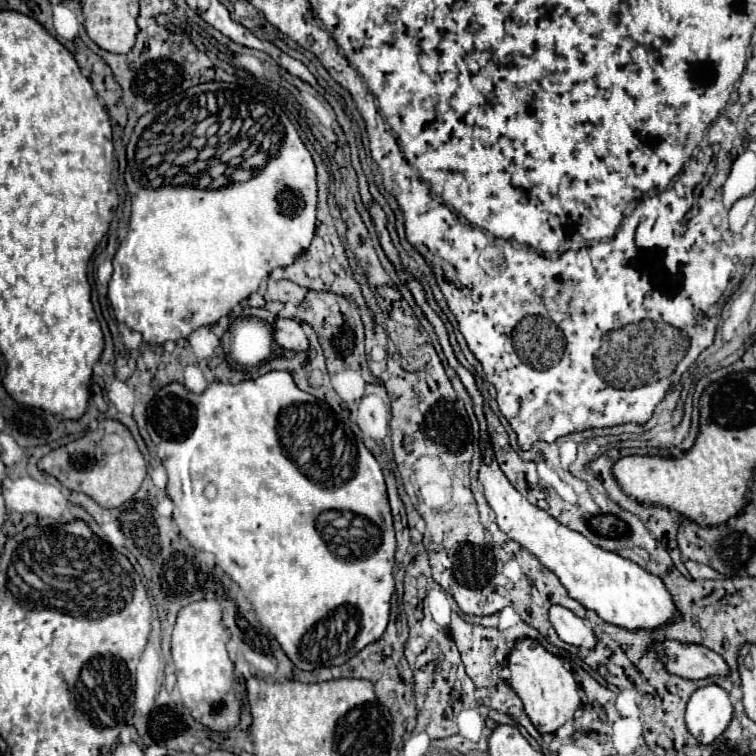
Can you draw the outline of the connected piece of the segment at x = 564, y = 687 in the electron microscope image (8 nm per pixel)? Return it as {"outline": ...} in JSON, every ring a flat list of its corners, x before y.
{"outline":[[521,639,515,643,507,667,511,671,511,687,525,705,525,713,539,733,555,733,561,725,573,719,575,711,581,707,579,685,571,671,563,667,563,659,549,653,543,645,533,639]]}

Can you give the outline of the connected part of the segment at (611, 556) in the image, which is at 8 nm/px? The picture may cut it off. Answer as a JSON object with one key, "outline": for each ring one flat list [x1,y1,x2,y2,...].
{"outline":[[495,461,489,465,481,463,479,481,485,487,485,499,489,507,497,515,499,529,507,533,515,543,537,555,537,559,559,577,569,595,587,609,597,611,603,621,631,631,653,631,679,617,671,593,665,589,657,575,647,573,637,563,623,559,617,553,593,545,581,533,563,527,549,513,531,505,509,483]]}

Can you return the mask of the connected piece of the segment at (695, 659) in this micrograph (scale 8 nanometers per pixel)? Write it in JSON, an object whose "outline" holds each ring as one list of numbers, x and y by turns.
{"outline":[[661,641,661,643,655,643,655,653,669,673,675,673,685,679,729,675,729,667,723,661,723,657,703,645,683,645,679,641]]}

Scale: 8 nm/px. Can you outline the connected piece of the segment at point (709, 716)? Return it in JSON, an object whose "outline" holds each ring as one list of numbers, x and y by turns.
{"outline":[[707,685,691,695,685,723,699,743,711,745,729,727,731,717,733,705,729,695,719,685]]}

